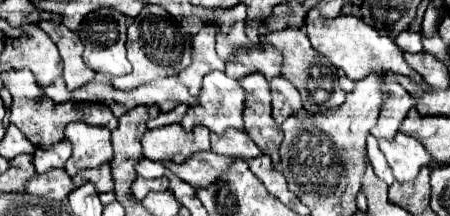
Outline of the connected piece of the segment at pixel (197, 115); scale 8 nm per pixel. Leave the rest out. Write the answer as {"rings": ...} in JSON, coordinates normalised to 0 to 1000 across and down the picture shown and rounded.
{"rings":[[[467,333],[462,352],[453,352],[449,380],[449,426],[440,444],[440,491],[418,491],[418,519],[404,556],[404,583],[422,611],[431,583],[449,574],[458,593],[467,593],[467,611],[493,630],[493,611],[502,611],[507,593],[524,593],[533,611],[542,602],[542,556],[538,556],[538,519],[542,519],[542,454],[547,426],[538,426],[529,370],[507,361],[498,333]]]}

